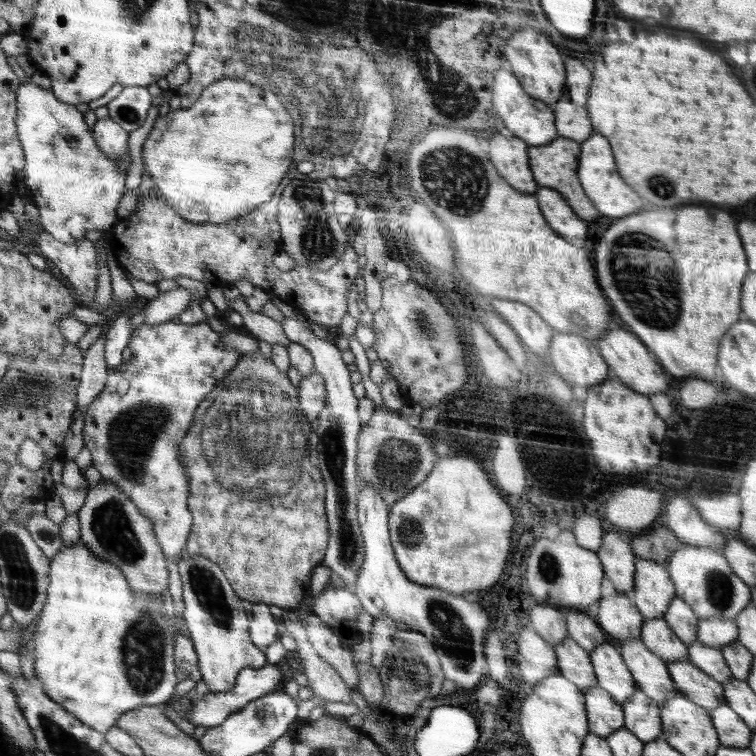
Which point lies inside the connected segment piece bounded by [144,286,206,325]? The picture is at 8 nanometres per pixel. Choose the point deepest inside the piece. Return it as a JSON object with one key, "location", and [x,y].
{"location":[171,303]}

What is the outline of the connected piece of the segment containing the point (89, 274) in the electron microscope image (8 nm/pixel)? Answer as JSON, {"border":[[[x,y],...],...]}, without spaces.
{"border":[[[42,230],[38,245],[42,257],[59,268],[71,282],[73,292],[80,295],[81,304],[89,303],[86,307],[94,306],[99,273],[95,244],[85,239],[62,243]]]}

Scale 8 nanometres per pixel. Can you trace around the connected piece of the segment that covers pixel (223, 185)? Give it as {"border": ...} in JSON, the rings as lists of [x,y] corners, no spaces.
{"border":[[[224,78],[207,86],[196,102],[188,108],[178,108],[177,110],[168,111],[165,116],[159,115],[156,118],[152,129],[142,147],[142,161],[144,161],[144,169],[152,178],[155,185],[155,192],[158,192],[162,199],[174,210],[178,216],[186,220],[189,224],[222,224],[232,219],[240,219],[242,216],[250,215],[256,207],[270,201],[276,193],[278,186],[284,174],[292,167],[292,156],[294,156],[295,136],[293,133],[294,125],[290,114],[286,112],[286,108],[280,104],[276,94],[270,90],[266,90],[264,85],[252,84],[247,80],[236,78]]]}

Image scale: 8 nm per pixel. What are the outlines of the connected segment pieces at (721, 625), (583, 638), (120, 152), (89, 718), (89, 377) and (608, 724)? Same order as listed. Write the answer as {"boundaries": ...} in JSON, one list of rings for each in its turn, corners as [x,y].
{"boundaries":[[[[720,618],[699,619],[696,640],[716,649],[722,649],[738,640],[735,621]]],[[[566,610],[565,616],[568,636],[584,648],[586,653],[589,654],[594,648],[606,643],[597,621],[586,612]]],[[[98,119],[92,128],[98,148],[114,161],[122,161],[128,148],[127,133],[115,120]]],[[[80,540],[62,547],[52,558],[49,587],[40,621],[30,638],[35,681],[50,697],[76,720],[106,734],[120,716],[142,708],[161,706],[175,692],[174,619],[164,615],[163,605],[137,600],[127,578],[117,566],[95,557]]],[[[105,336],[90,345],[83,356],[81,381],[77,388],[77,408],[85,408],[102,392],[107,381],[109,368],[106,364]]],[[[600,686],[590,687],[584,693],[589,733],[608,739],[624,727],[623,706]]]]}

